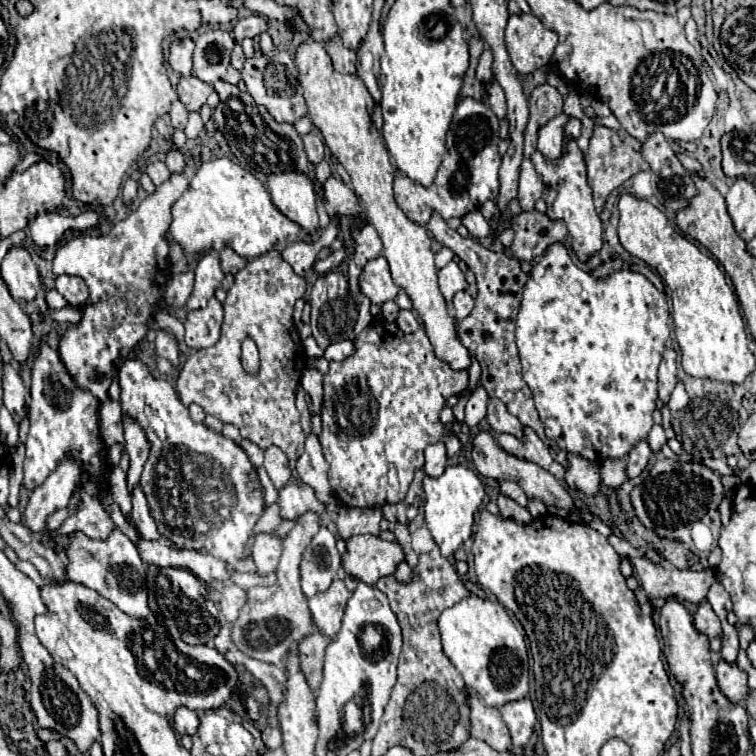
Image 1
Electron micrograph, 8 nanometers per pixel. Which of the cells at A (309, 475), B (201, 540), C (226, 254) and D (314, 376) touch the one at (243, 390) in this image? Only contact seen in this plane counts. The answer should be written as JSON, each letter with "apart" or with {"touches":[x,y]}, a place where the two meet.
{"A":{"touches":[304,447]},"B":{"touches":[178,396]},"C":{"touches":[242,268]},"D":{"touches":[301,376]}}

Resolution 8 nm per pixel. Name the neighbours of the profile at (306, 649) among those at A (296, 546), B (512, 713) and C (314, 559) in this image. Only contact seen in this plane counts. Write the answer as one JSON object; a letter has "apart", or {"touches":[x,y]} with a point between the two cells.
{"A":{"touches":[305,637]},"B":"apart","C":"apart"}

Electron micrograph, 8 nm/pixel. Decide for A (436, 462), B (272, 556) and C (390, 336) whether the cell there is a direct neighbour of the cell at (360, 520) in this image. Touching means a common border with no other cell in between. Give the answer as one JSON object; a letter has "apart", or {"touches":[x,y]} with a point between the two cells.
{"A":"apart","B":"apart","C":{"touches":[360,507]}}

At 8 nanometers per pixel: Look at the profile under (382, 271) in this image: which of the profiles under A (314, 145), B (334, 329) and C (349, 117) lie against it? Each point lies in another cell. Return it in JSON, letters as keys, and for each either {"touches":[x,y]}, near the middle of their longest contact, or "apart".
{"A":"apart","B":{"touches":[365,296]},"C":{"touches":[390,271]}}

